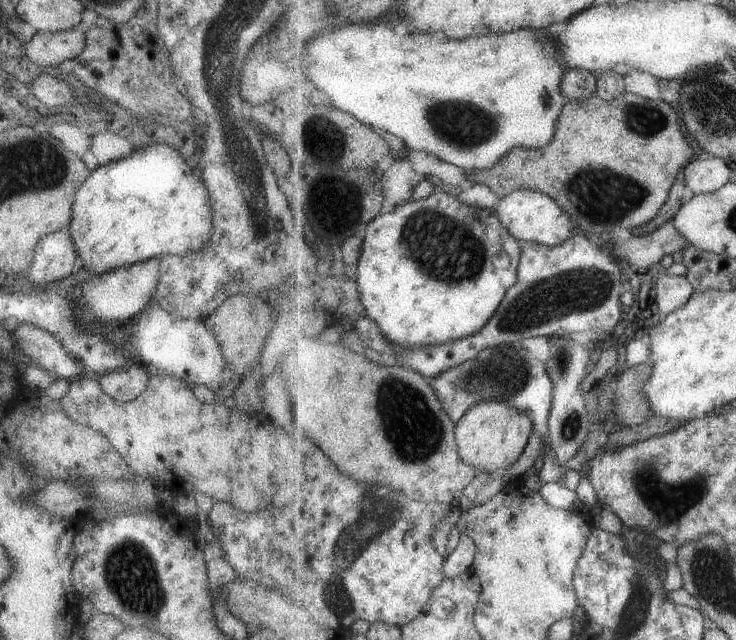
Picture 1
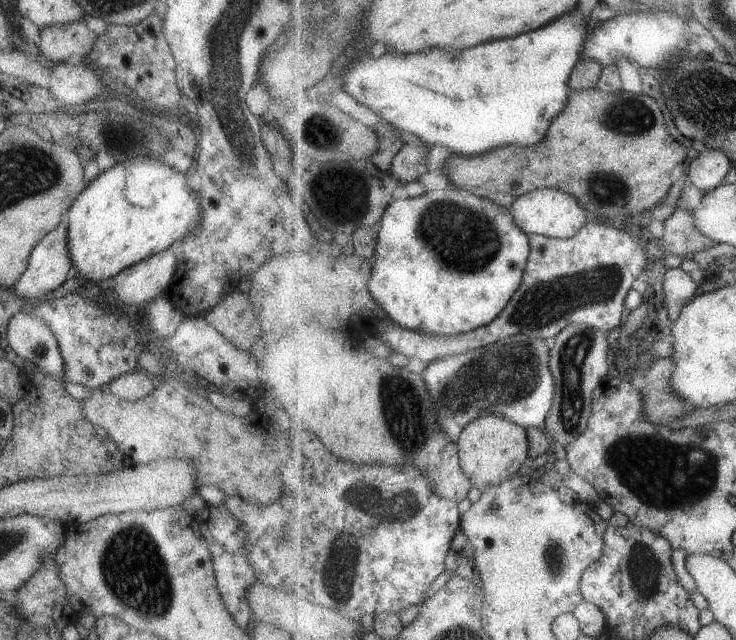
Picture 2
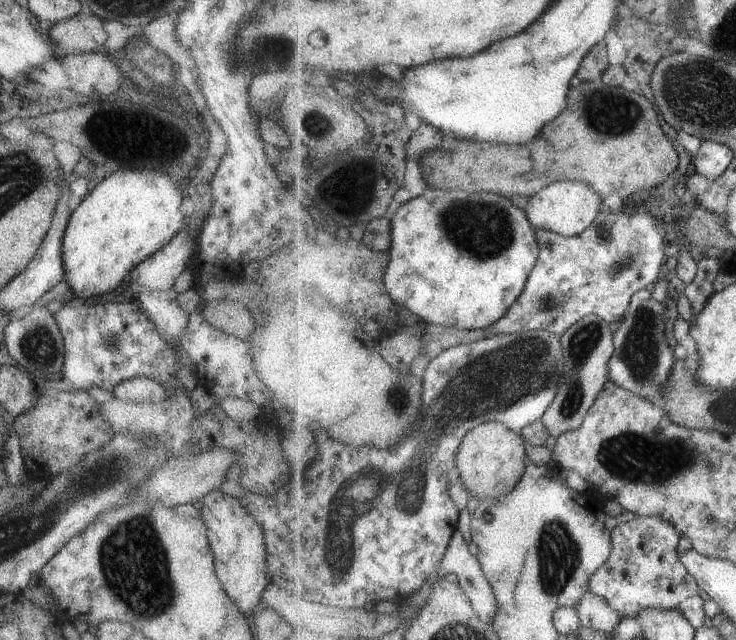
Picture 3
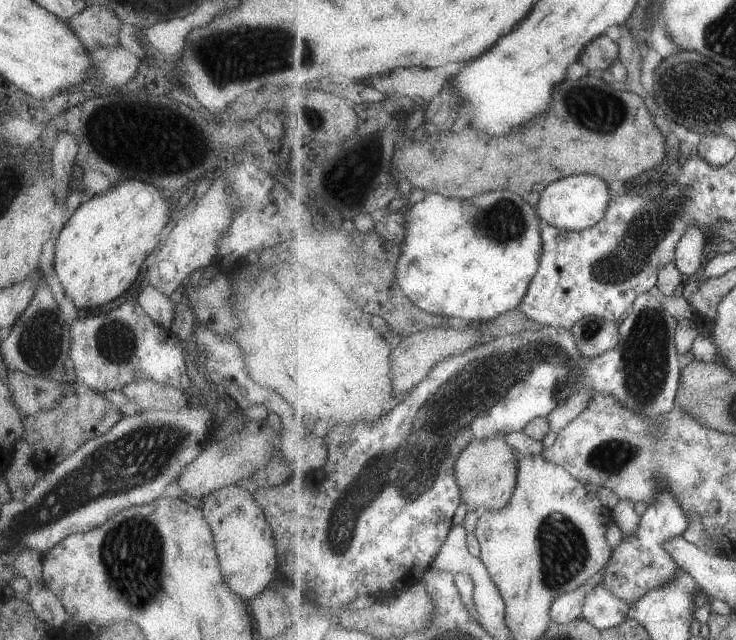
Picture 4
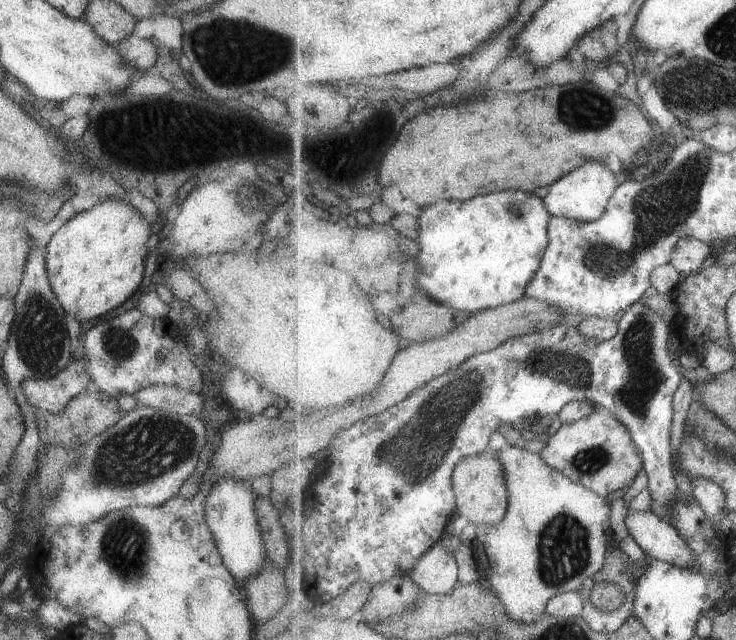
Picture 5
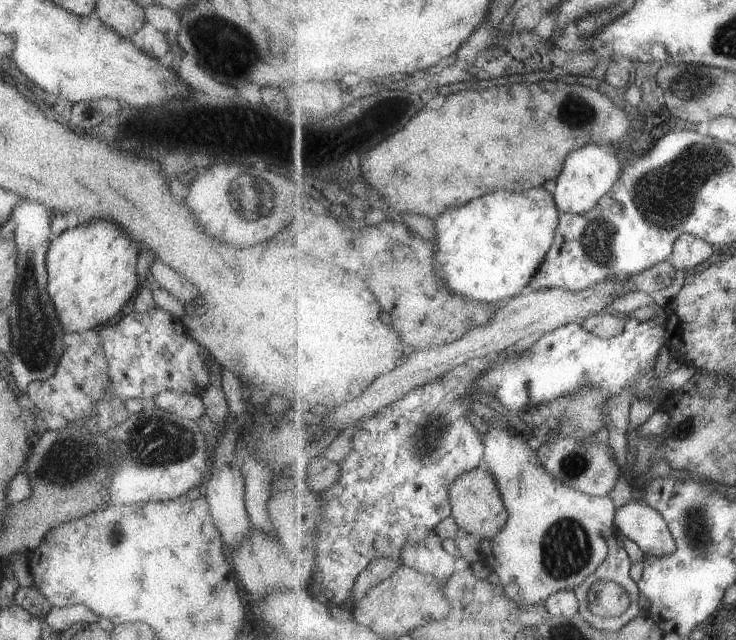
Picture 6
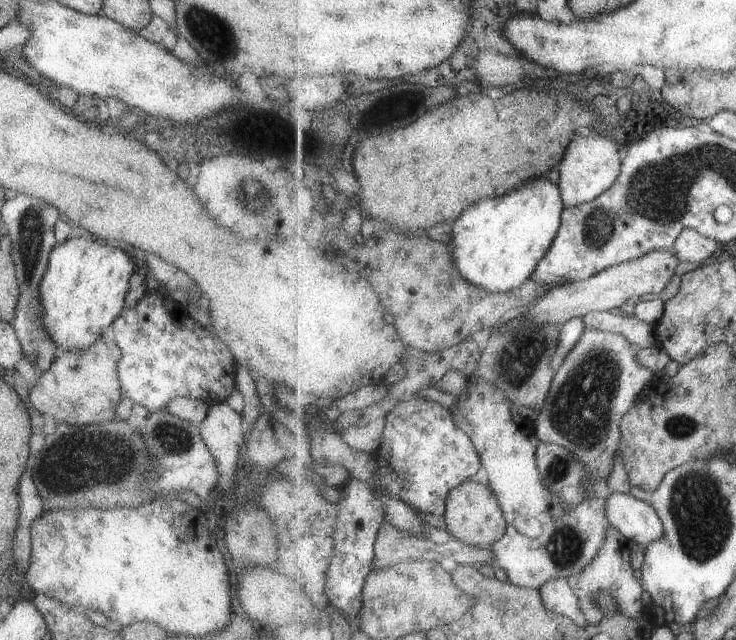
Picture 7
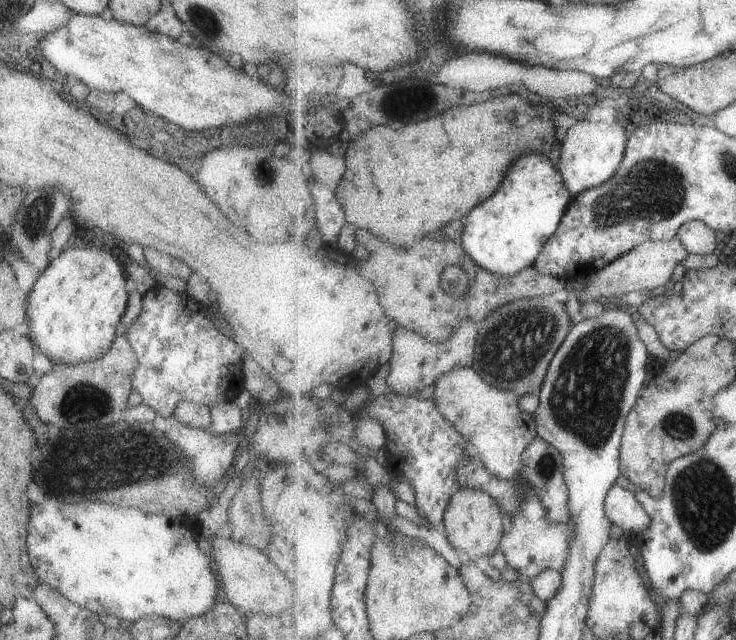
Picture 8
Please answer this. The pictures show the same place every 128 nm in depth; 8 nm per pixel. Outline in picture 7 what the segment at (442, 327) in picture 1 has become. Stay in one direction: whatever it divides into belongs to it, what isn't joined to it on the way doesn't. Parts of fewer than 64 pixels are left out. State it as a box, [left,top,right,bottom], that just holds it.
[453,176,566,292]

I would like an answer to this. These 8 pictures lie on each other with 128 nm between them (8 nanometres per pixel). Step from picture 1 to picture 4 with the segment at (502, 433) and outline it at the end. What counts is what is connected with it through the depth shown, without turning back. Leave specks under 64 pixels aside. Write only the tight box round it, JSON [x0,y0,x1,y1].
[456,433,519,514]

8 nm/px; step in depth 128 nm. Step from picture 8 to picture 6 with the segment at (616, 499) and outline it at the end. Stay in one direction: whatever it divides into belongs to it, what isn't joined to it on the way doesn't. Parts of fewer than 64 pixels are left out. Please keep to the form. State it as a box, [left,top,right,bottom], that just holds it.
[617,500,677,558]

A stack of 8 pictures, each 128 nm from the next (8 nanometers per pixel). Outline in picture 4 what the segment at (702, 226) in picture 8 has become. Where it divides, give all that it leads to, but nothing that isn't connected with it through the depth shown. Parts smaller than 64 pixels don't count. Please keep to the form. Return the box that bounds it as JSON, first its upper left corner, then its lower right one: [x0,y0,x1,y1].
[676,226,709,277]

